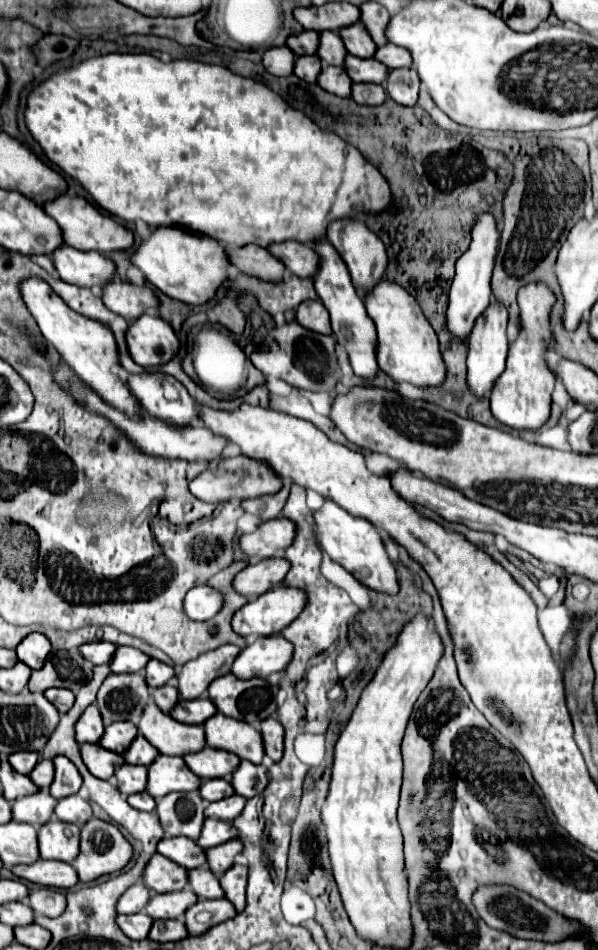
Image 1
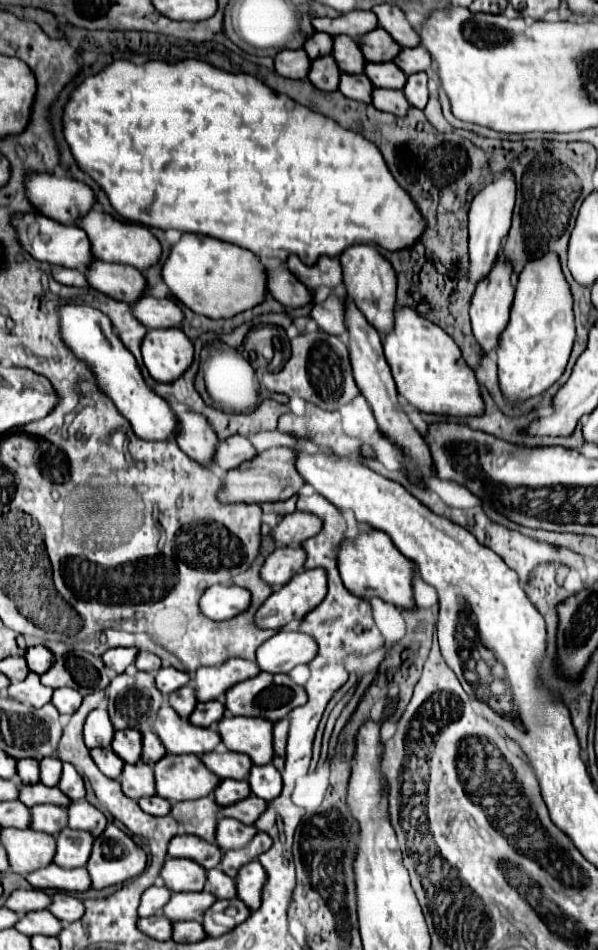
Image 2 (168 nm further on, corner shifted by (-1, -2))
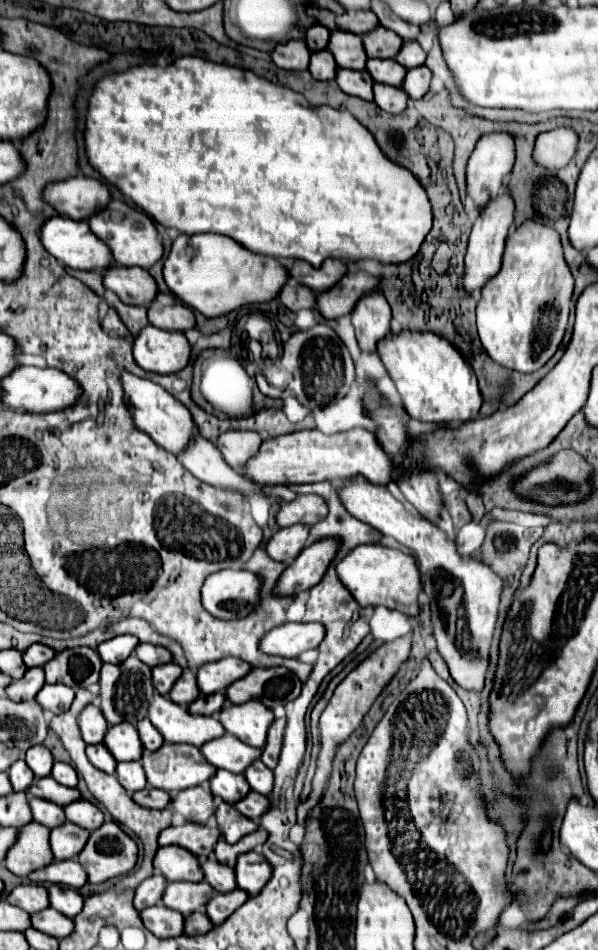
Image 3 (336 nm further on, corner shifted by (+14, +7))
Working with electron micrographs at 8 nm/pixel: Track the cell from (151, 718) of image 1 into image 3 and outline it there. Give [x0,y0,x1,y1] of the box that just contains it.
[148,693,226,747]

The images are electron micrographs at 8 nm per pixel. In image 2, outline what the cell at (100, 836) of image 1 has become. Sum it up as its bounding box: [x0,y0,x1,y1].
[87,824,147,888]

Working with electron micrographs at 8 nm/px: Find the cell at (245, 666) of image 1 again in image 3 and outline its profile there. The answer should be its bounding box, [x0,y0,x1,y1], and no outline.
[260,623,324,657]

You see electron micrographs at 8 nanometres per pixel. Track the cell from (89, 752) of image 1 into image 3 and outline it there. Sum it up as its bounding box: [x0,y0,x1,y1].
[86,743,118,775]

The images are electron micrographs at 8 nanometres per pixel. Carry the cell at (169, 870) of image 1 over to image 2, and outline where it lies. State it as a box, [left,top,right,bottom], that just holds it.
[161,858,205,892]

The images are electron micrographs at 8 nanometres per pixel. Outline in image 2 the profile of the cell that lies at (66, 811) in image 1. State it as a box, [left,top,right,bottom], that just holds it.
[67,798,107,836]

